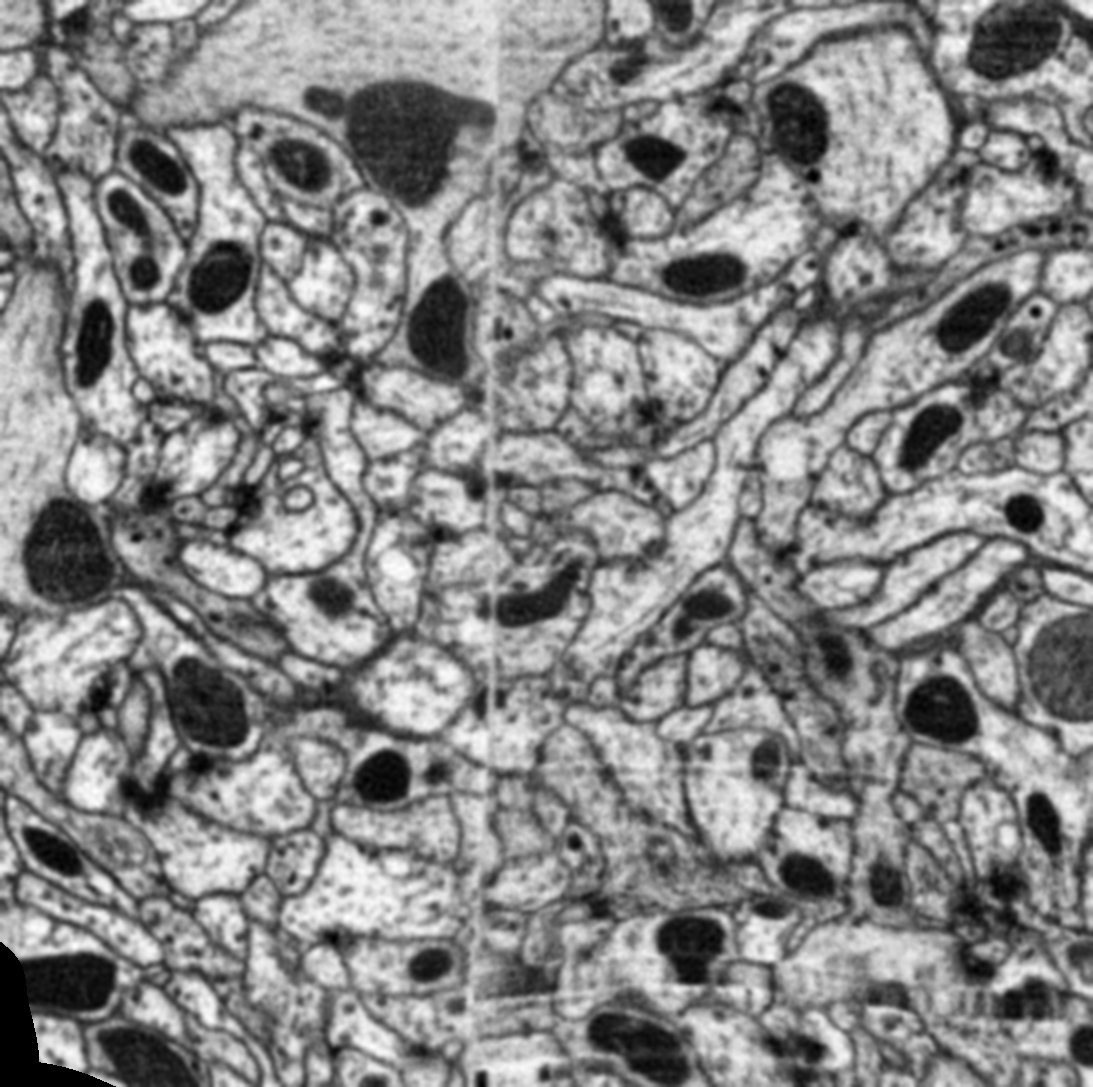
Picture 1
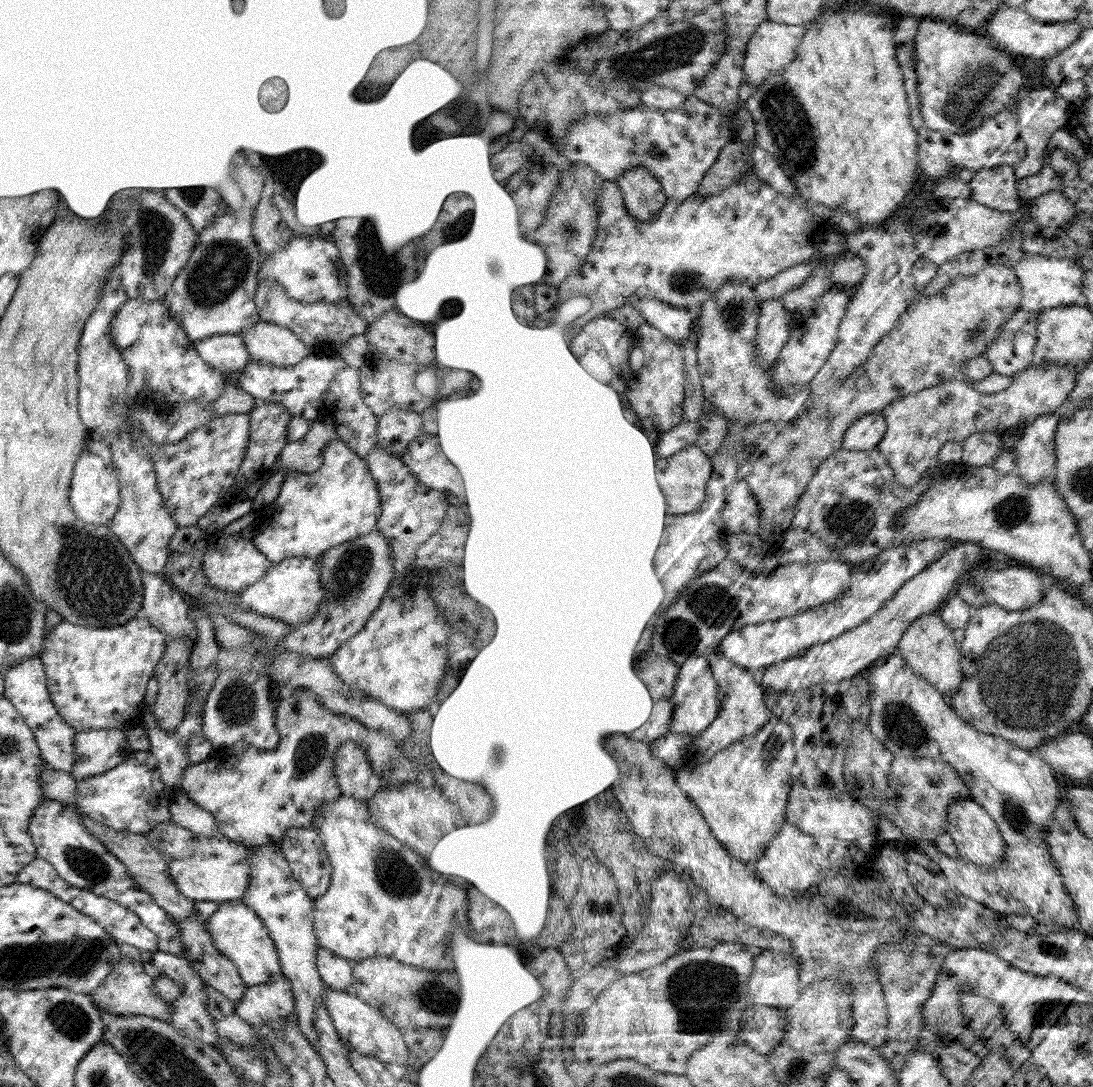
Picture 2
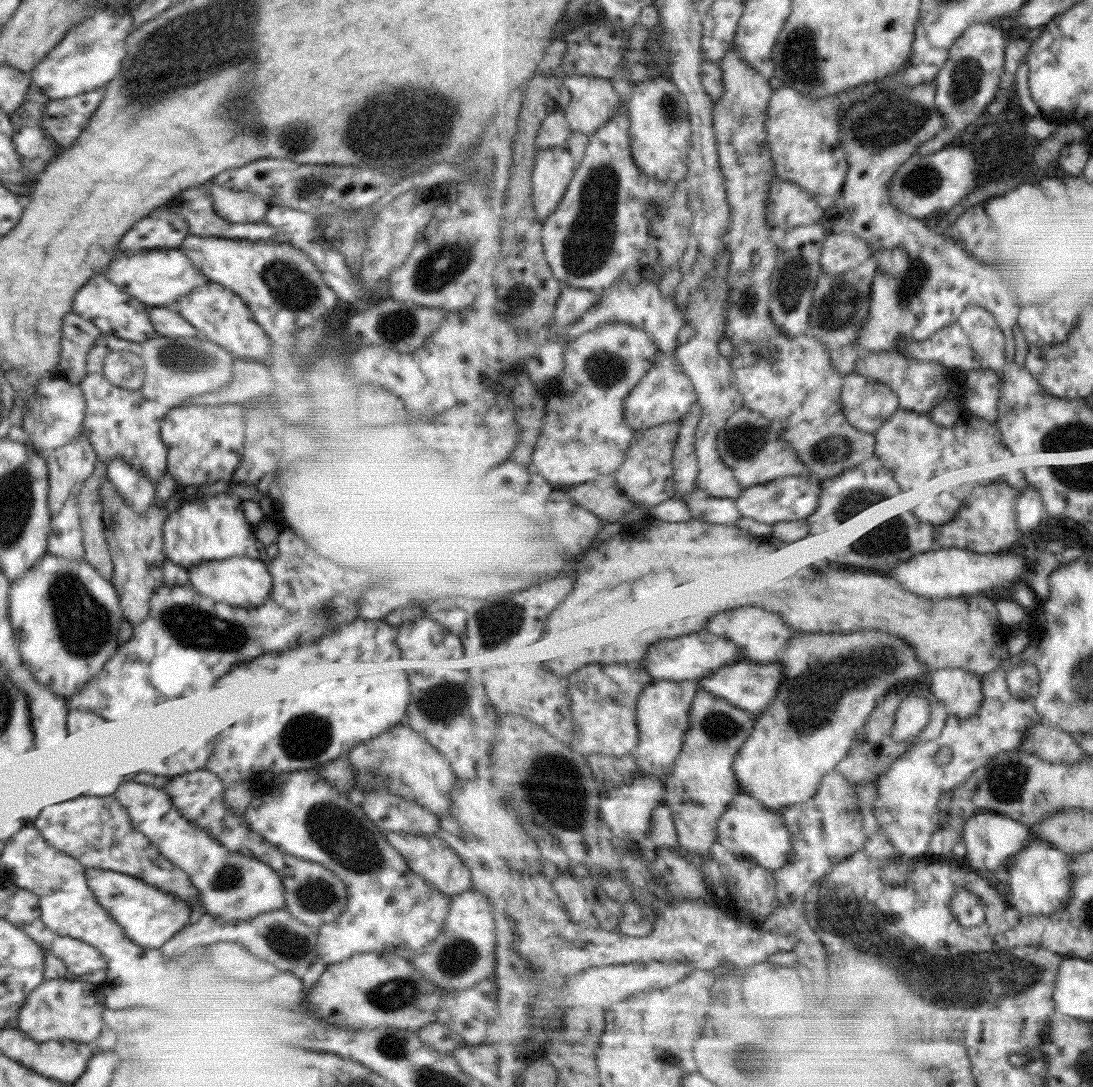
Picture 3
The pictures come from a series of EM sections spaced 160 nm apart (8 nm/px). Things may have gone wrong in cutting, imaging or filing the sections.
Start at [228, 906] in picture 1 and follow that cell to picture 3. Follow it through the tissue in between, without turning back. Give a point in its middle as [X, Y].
[232, 960]

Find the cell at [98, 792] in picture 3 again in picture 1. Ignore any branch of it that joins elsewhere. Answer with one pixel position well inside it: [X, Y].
[49, 744]

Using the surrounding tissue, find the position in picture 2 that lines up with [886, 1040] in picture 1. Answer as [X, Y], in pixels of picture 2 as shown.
[912, 1062]

